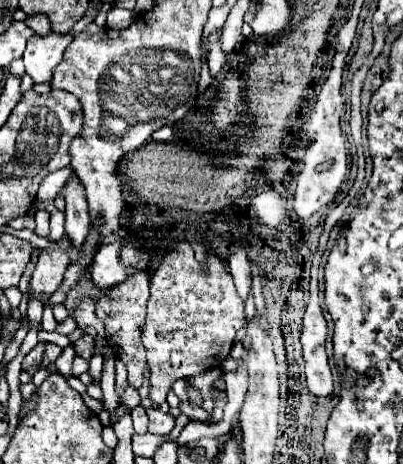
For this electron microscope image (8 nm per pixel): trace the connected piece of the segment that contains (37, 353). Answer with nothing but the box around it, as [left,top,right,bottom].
[24,342,46,365]

